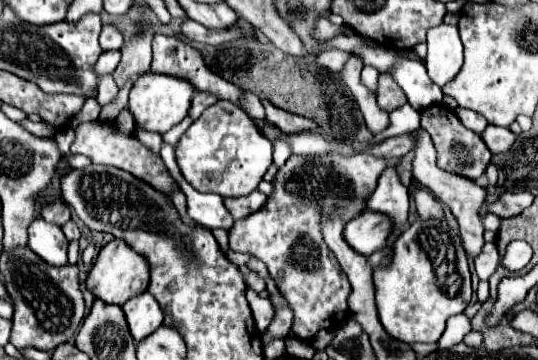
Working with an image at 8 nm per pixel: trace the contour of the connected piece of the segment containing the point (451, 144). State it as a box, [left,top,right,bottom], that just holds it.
[422,104,492,180]

